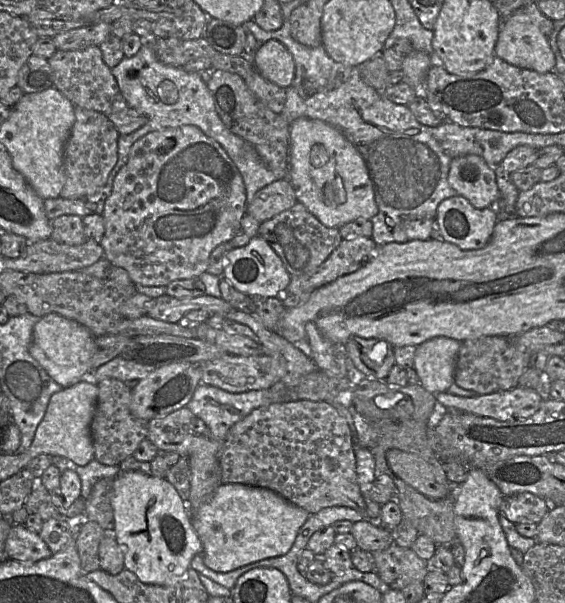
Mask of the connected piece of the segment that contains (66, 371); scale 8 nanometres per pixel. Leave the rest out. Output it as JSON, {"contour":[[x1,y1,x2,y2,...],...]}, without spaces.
{"contour":[[58,313,42,316,35,324,30,354,46,370,50,377,63,388,80,382,92,371,92,358,96,352,95,336,82,324]]}

